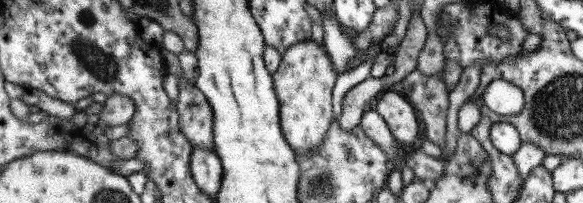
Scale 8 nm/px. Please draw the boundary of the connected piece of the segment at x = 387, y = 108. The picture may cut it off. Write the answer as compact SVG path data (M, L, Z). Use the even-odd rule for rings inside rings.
M399 89L384 91L375 107L405 147L414 148L420 137L420 121L416 108Z

